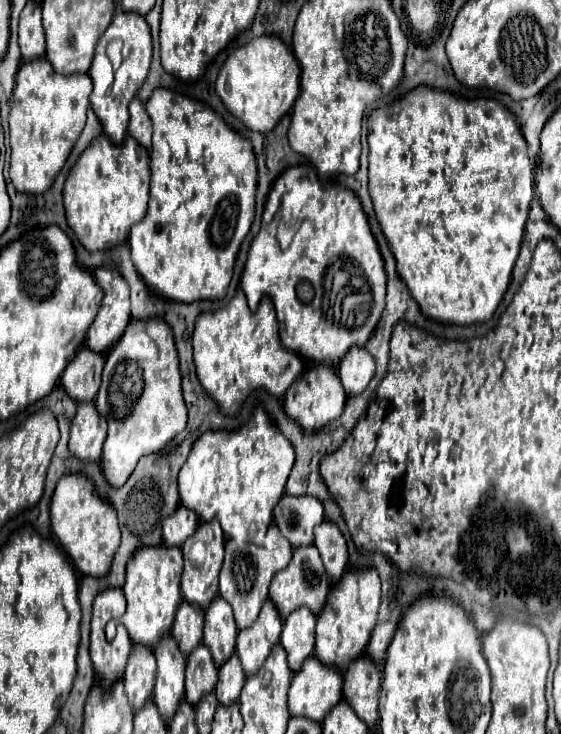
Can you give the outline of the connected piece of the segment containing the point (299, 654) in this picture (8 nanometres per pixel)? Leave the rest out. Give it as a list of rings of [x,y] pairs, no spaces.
[[[300,607],[284,621],[280,643],[288,653],[288,667],[296,673],[302,669],[306,657],[314,653],[314,627],[316,615],[312,611]]]

